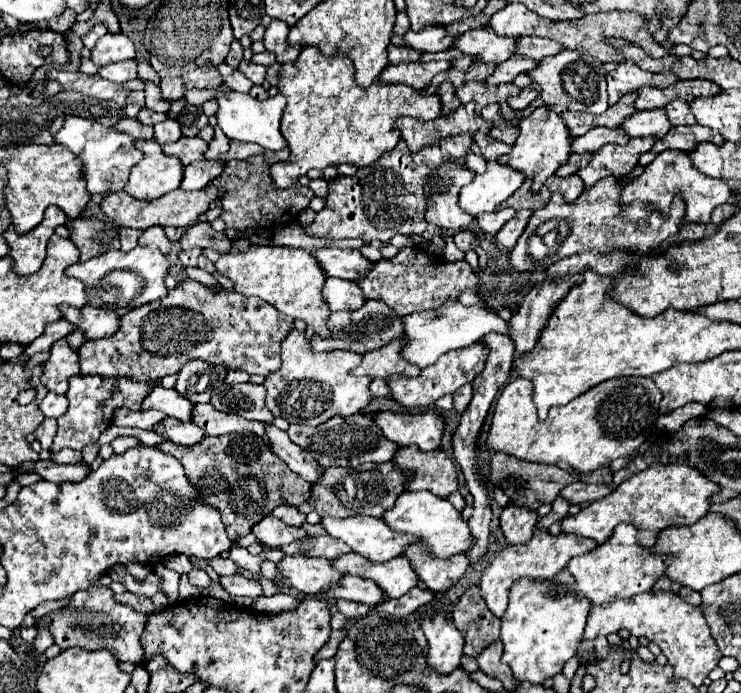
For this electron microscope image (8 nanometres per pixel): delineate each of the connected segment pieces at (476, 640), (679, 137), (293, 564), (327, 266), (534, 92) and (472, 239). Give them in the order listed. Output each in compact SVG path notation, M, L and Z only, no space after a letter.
M466 586L464 594L454 604L454 624L464 634L464 654L478 656L488 644L498 640L500 620L488 612L480 600L478 586Z
M698 124L696 126L676 126L676 128L670 128L670 132L664 138L660 138L652 146L650 152L646 152L646 154L640 156L638 164L640 166L648 166L656 158L658 152L664 152L664 150L670 150L670 148L688 152L688 148L694 148L696 142L700 142L700 140L704 140L704 142L708 140L710 142L712 134L714 132L710 128L704 128L704 126L698 126Z
M286 556L278 564L278 574L294 586L298 592L314 596L322 592L328 584L336 582L342 574L330 566L326 558L306 558L306 556Z
M320 248L312 252L312 256L320 262L320 268L328 276L338 276L344 280L358 280L372 266L358 250L336 250L336 248Z
M530 84L530 86L526 86L516 98L512 98L512 100L508 100L508 106L512 108L512 110L524 110L534 98L538 98L538 88L536 88L536 84Z
M458 230L458 232L454 232L454 244L456 244L462 252L466 252L466 250L474 248L474 246L478 244L478 240L476 240L476 236L474 236L470 230Z

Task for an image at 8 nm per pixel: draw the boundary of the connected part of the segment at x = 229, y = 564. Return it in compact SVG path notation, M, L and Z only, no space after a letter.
M212 558L208 560L210 566L214 568L216 574L220 576L232 576L232 574L240 574L240 568L230 560L230 558Z

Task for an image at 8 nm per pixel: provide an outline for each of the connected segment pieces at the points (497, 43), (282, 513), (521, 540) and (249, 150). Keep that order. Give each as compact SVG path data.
M478 28L460 34L450 48L460 50L464 56L470 56L474 64L498 66L512 56L514 38L500 38L490 28Z
M280 506L278 510L272 512L276 518L280 518L282 522L286 522L288 526L302 526L302 522L306 520L306 516L302 516L296 506Z
M508 504L500 516L500 528L508 544L526 544L534 534L534 524L538 516L532 510Z
M230 140L230 150L224 152L222 160L226 162L226 160L232 160L232 158L248 158L248 156L258 154L260 150L264 150L264 148L260 148L258 144L244 144L240 140Z

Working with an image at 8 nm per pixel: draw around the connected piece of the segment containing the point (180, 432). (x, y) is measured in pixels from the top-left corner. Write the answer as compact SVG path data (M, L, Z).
M172 418L162 420L160 424L156 424L156 428L152 428L152 432L156 432L158 436L174 442L174 444L198 444L206 434L200 432L200 428L196 428L196 424L192 422L178 422Z

